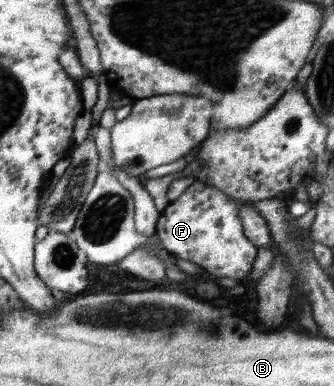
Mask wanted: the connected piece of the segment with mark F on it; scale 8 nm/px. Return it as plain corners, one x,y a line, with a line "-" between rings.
196,181
158,216
155,236
162,247
177,257
196,263
216,277
232,277
244,282
257,258
257,249
244,235
237,203
222,190

